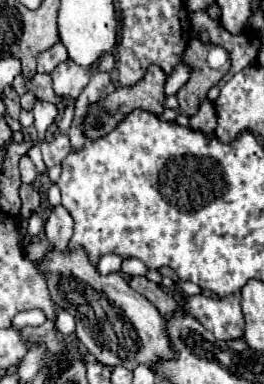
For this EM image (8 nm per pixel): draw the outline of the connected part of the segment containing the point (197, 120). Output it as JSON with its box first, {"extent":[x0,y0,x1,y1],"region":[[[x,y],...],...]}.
{"extent":[190,97,216,135],"region":[[[208,97],[202,101],[198,111],[190,117],[190,127],[198,129],[198,131],[202,131],[206,135],[214,133],[214,129],[216,129],[216,113],[214,113],[214,105],[212,105],[212,101]]]}

